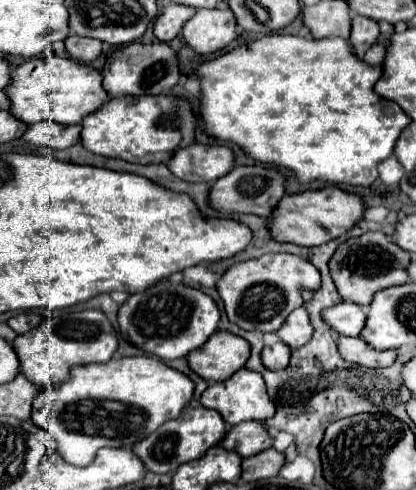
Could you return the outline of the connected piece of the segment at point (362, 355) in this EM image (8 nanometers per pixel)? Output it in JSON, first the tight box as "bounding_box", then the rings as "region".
{"bounding_box":[338,337,396,367],"region":[[[340,337],[338,339],[338,353],[342,359],[362,365],[362,367],[388,367],[394,363],[396,353],[394,351],[376,351],[376,349],[368,349],[368,345],[364,345],[364,341],[360,341],[360,337]]]}

